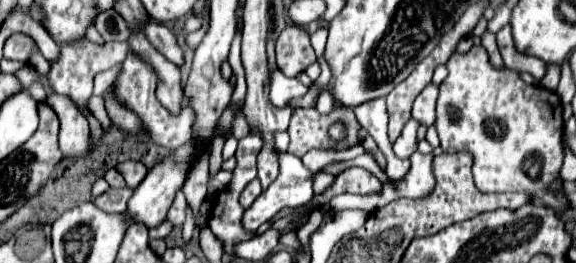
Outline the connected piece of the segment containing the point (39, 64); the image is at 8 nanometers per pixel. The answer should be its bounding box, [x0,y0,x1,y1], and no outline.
[29,49,49,75]

